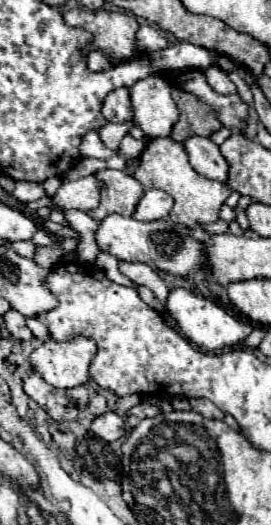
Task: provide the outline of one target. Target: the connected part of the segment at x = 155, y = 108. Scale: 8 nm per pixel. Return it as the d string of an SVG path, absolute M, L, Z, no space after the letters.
M148 76L130 88L134 122L150 136L168 136L178 122L178 106L172 100L172 84L162 76Z

